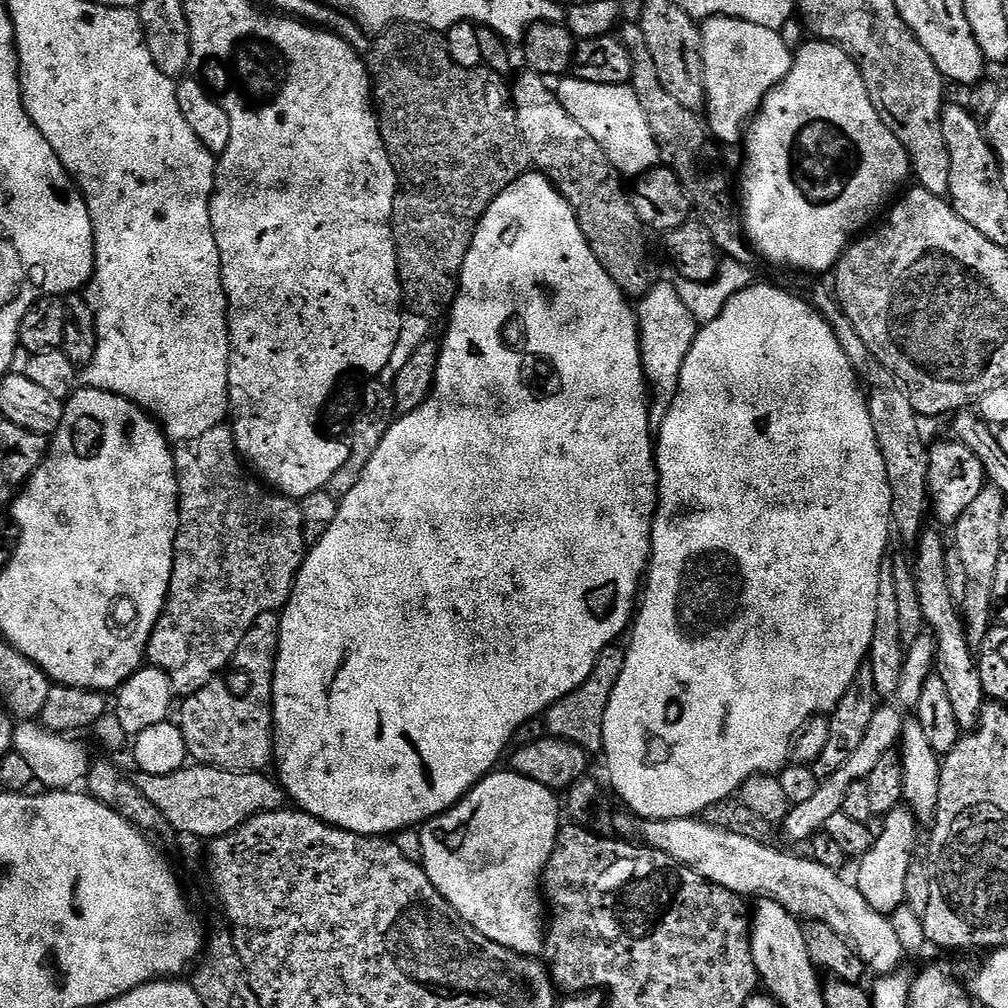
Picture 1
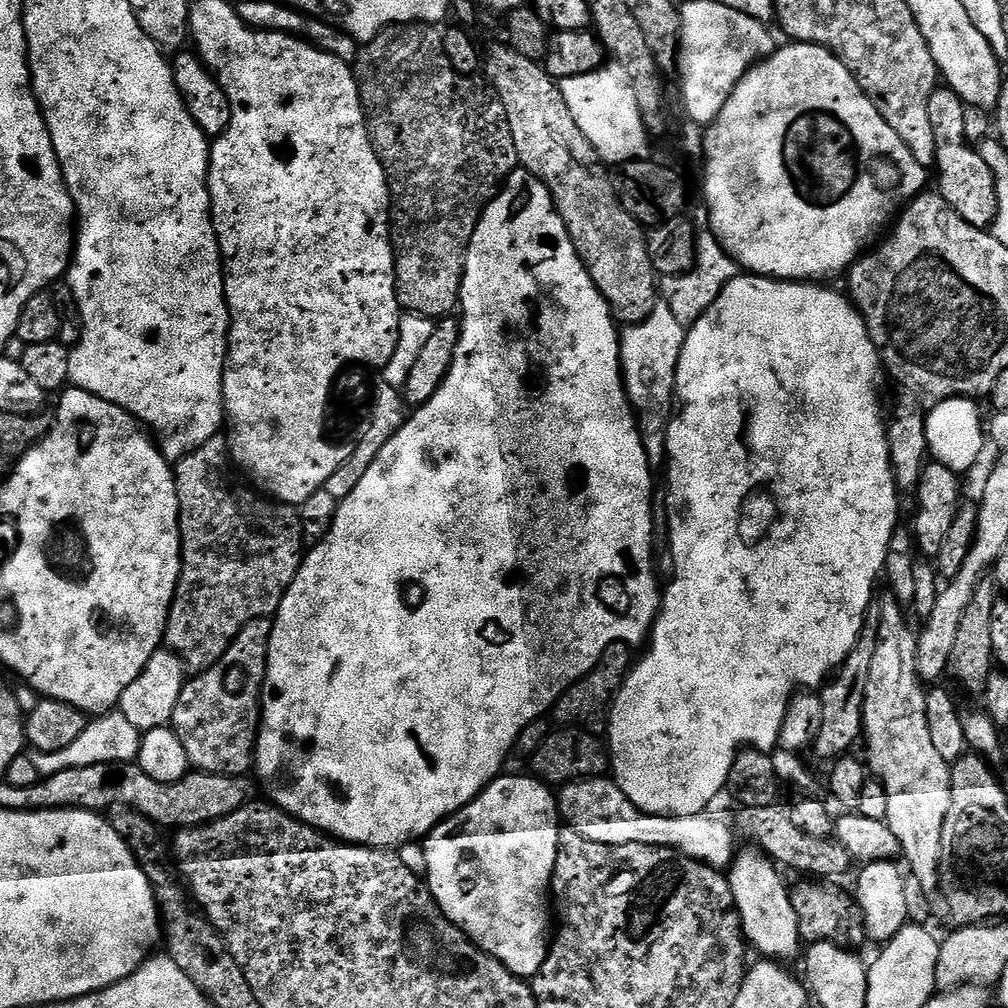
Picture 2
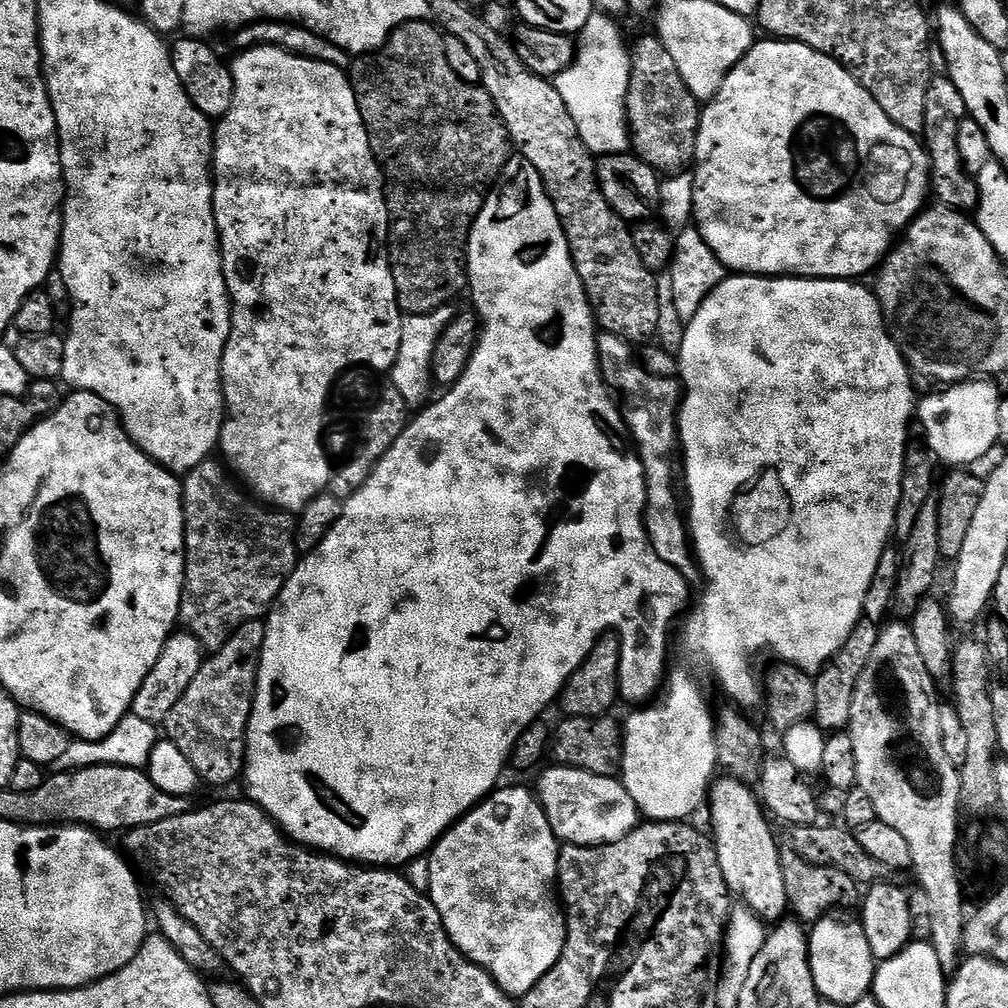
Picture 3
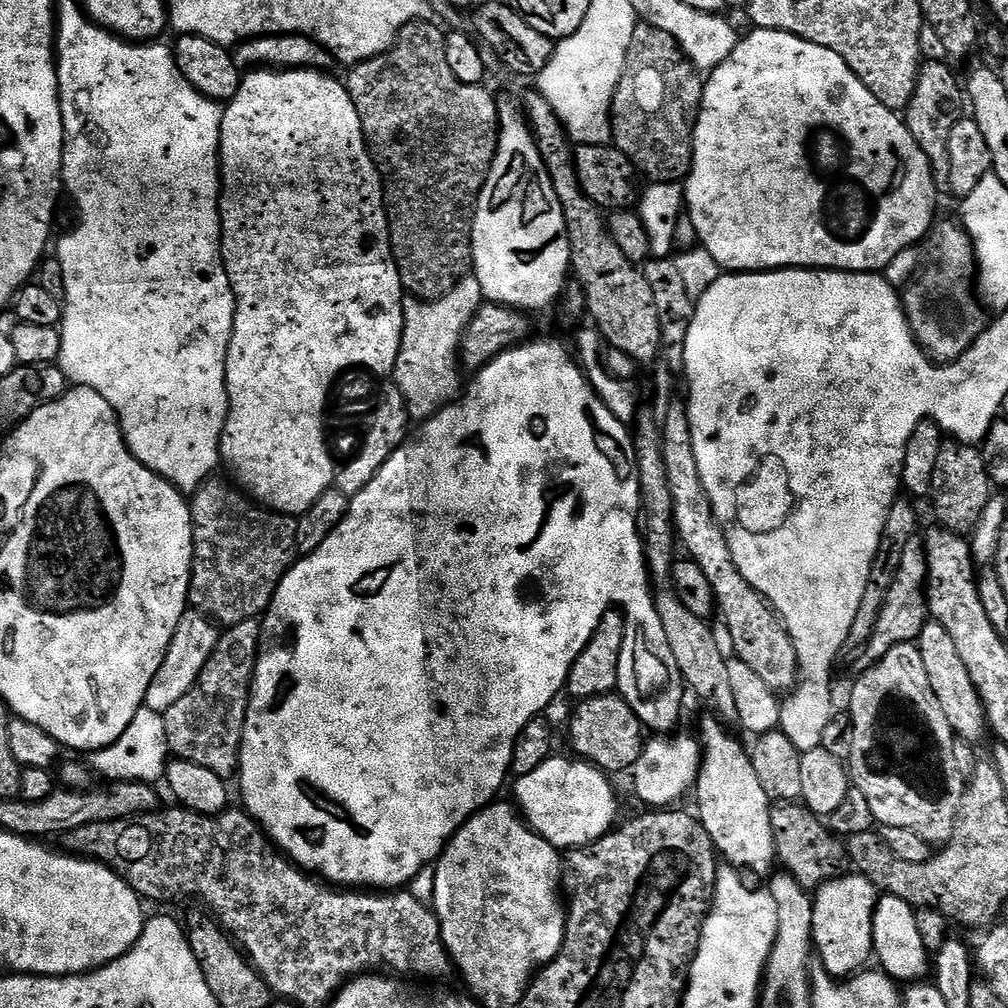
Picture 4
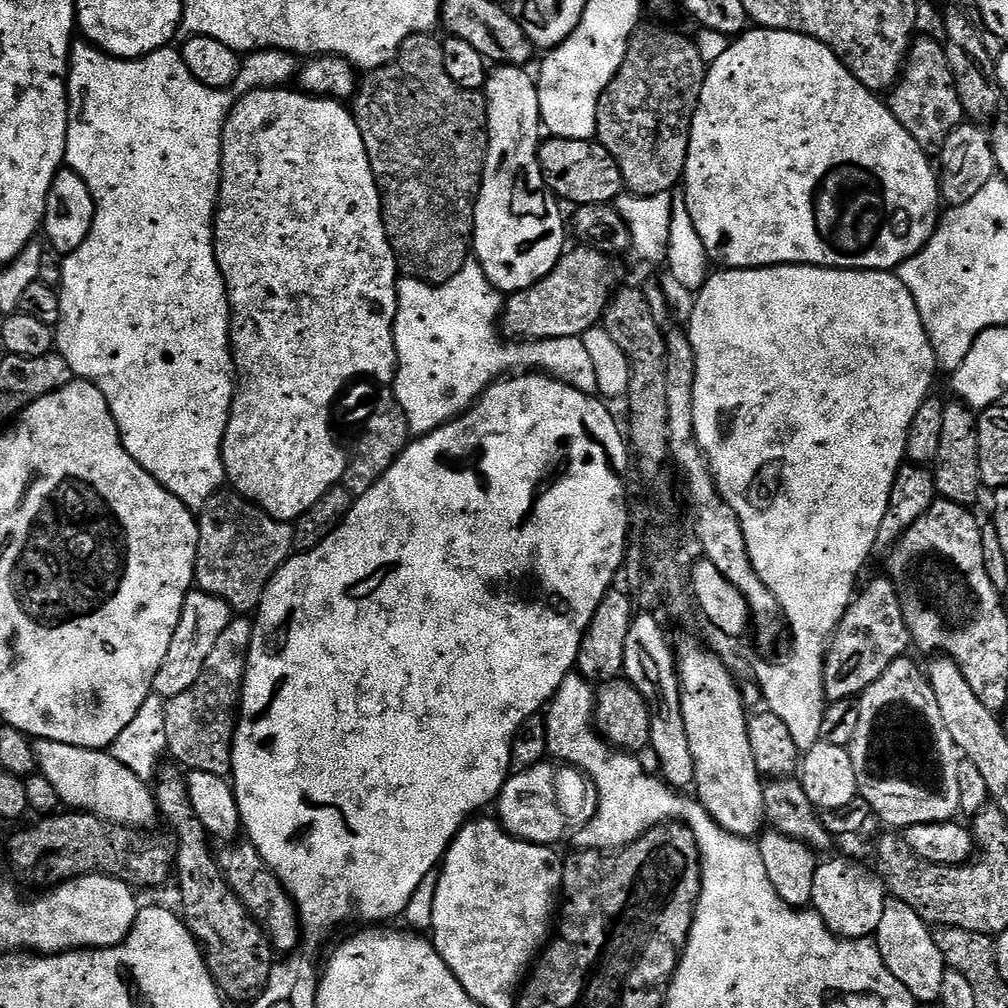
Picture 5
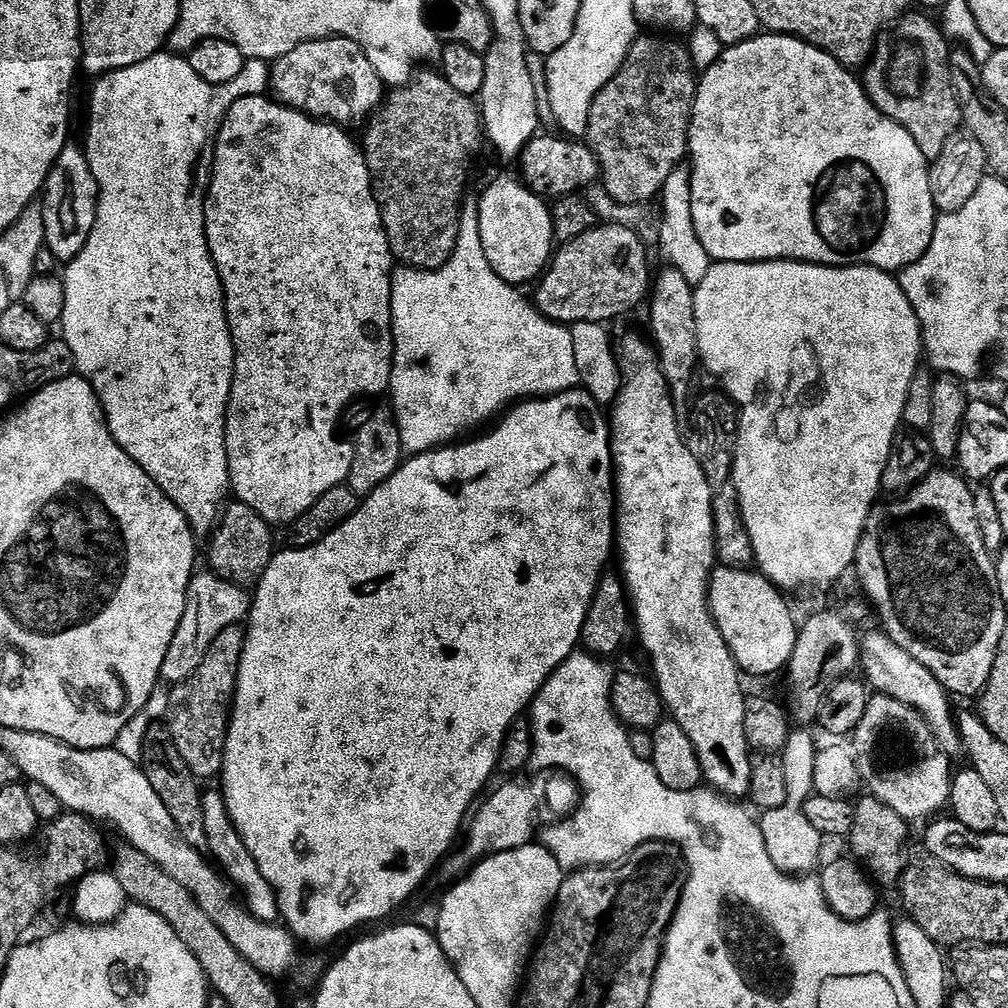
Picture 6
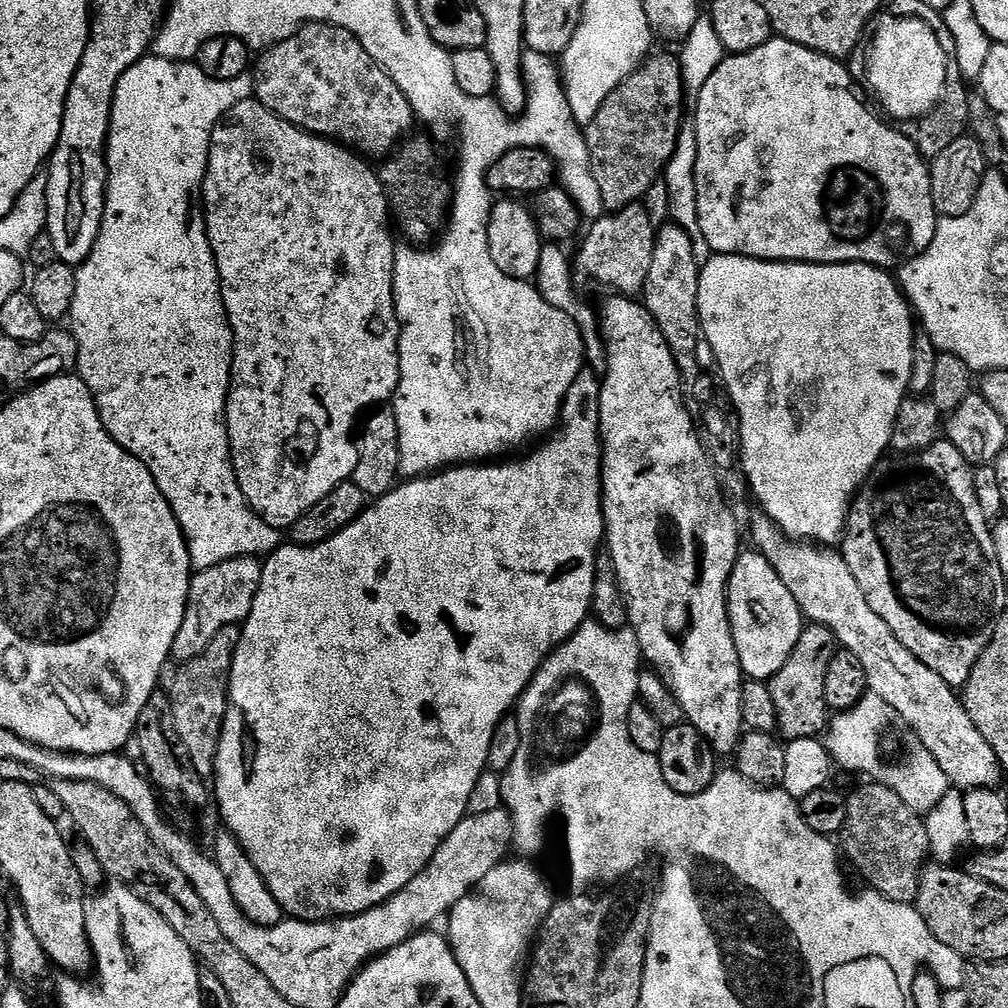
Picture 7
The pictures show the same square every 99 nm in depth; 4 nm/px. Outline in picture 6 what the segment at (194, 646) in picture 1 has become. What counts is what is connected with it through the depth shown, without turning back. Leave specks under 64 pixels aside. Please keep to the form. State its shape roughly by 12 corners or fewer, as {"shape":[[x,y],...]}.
{"shape":[[232,502],[211,533],[207,567],[255,586],[278,551],[267,524]]}

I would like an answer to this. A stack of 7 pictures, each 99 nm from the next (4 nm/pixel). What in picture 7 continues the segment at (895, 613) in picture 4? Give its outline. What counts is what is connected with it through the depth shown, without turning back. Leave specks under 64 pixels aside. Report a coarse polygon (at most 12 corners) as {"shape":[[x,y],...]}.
{"shape":[[809,623],[767,681],[785,741],[827,729],[829,628]]}

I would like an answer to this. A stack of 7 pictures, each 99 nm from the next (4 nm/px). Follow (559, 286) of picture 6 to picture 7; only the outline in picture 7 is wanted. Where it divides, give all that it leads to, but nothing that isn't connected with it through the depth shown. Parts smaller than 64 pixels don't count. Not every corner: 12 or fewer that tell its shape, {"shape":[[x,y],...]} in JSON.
{"shape":[[643,203],[587,225],[574,272],[643,293],[657,225]]}

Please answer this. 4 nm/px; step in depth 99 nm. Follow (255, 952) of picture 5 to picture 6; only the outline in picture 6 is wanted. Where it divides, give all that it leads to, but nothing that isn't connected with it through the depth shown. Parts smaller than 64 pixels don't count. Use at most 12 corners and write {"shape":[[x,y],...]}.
{"shape":[[153,727],[142,761],[178,834],[207,849],[201,781],[167,727]]}

